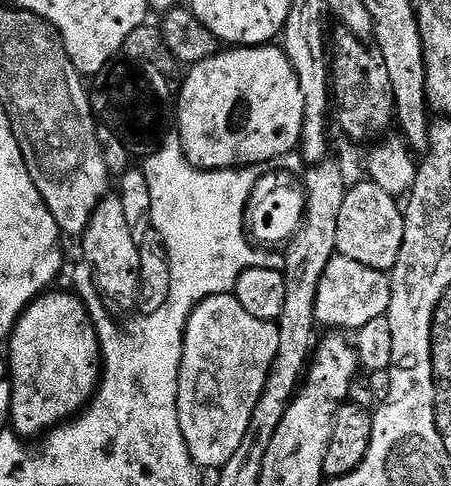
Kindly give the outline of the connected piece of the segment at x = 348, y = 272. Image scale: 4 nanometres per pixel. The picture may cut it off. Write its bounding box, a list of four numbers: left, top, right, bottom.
[315,257,391,331]

